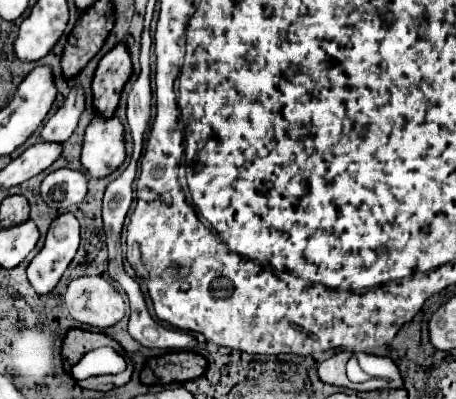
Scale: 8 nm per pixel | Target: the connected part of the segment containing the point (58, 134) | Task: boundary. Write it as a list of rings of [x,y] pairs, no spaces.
[[[74,86],[68,94],[68,98],[64,100],[64,104],[58,108],[58,112],[44,124],[42,128],[42,140],[46,142],[66,142],[76,124],[78,124],[78,118],[82,114],[86,106],[86,98],[84,98],[84,90],[82,86]]]

